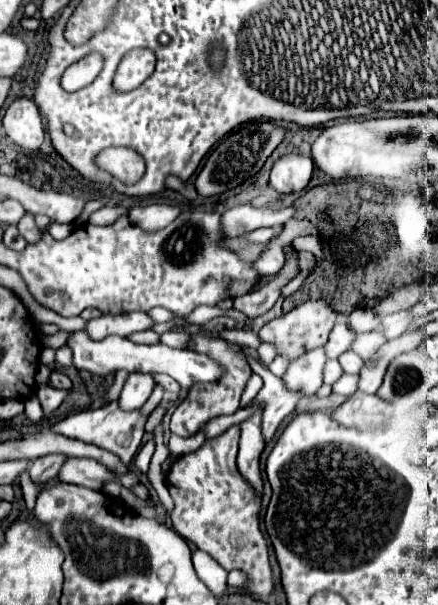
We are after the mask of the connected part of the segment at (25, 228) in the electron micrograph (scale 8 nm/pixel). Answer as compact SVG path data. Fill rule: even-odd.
M25 213L25 215L21 217L21 221L17 223L17 229L19 229L21 235L27 237L27 243L35 243L35 241L39 241L39 237L41 237L41 231L37 229L35 219L33 219L31 213Z

